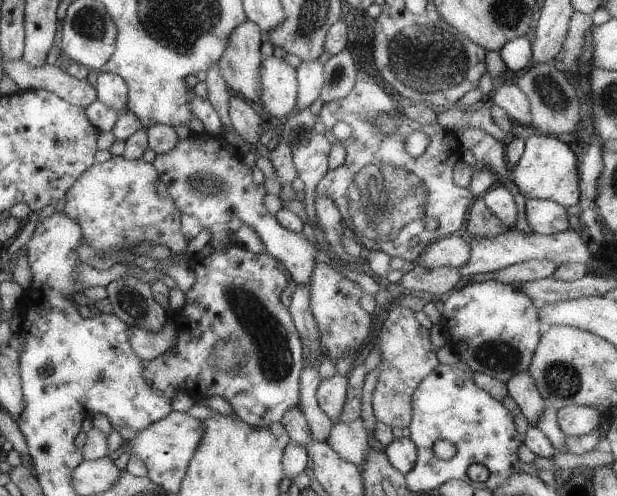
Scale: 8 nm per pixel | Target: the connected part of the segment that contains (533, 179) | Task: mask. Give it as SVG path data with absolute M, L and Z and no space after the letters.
M542 133L531 135L525 139L525 150L520 161L511 168L511 180L523 196L555 201L565 208L578 205L581 191L577 157L570 145L558 137Z

